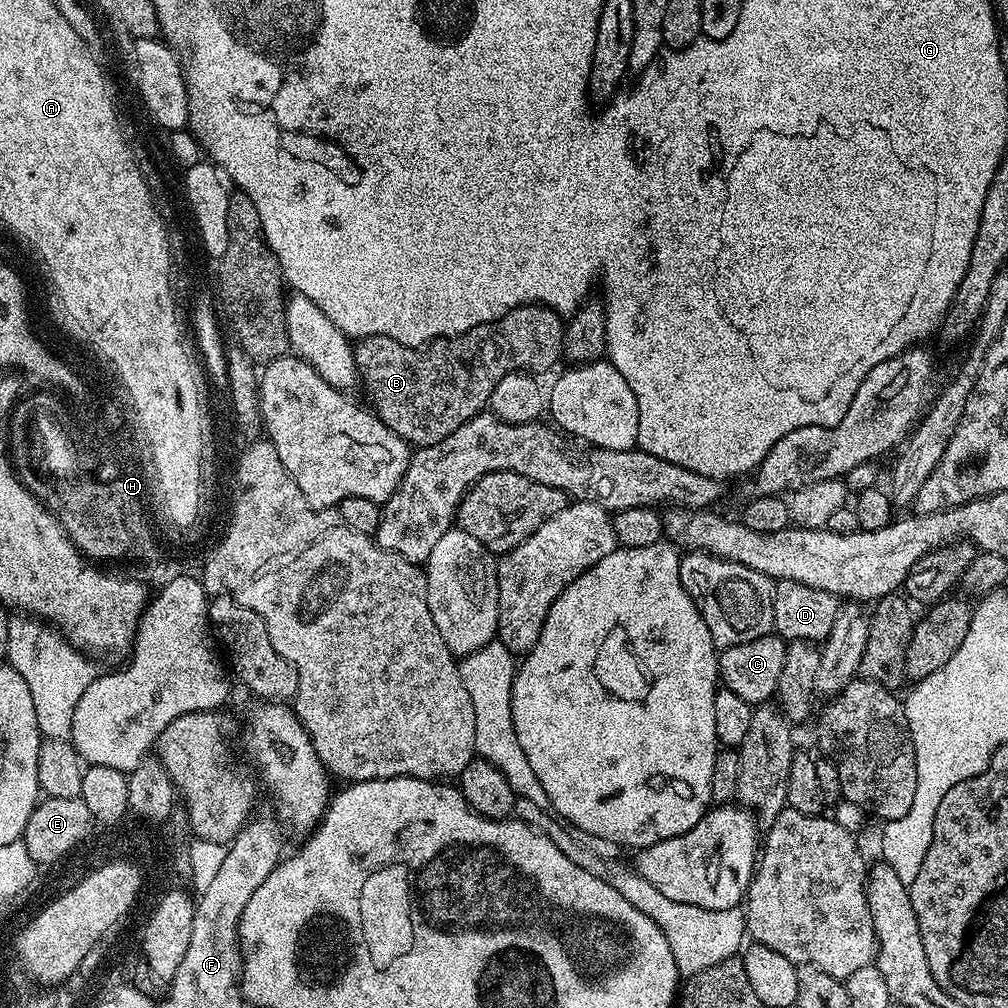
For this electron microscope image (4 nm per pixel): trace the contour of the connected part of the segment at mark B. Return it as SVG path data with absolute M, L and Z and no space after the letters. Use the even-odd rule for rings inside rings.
M523 304L521 308L510 310L502 318L498 318L494 322L486 322L485 324L473 324L470 330L466 330L457 336L442 336L438 340L425 344L423 348L411 348L402 342L394 342L394 338L389 336L365 336L355 345L356 367L358 369L359 379L362 381L362 388L368 391L367 403L370 405L371 411L387 428L394 430L394 434L398 434L401 438L408 441L409 445L415 446L419 440L429 440L432 444L442 442L442 438L450 438L450 434L454 434L454 430L458 430L458 426L462 426L466 422L470 422L470 418L474 418L478 413L485 411L489 407L492 395L494 394L494 386L498 386L498 382L502 382L502 378L506 378L506 374L511 372L529 372L532 374L541 374L547 368L552 368L556 363L561 363L564 354L564 330L566 324L562 319L561 313L556 312L553 308L545 308L543 304Z

